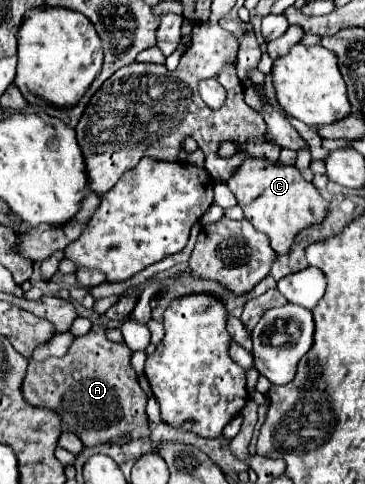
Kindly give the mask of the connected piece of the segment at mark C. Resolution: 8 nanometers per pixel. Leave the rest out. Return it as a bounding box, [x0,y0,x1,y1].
[225,160,329,254]

